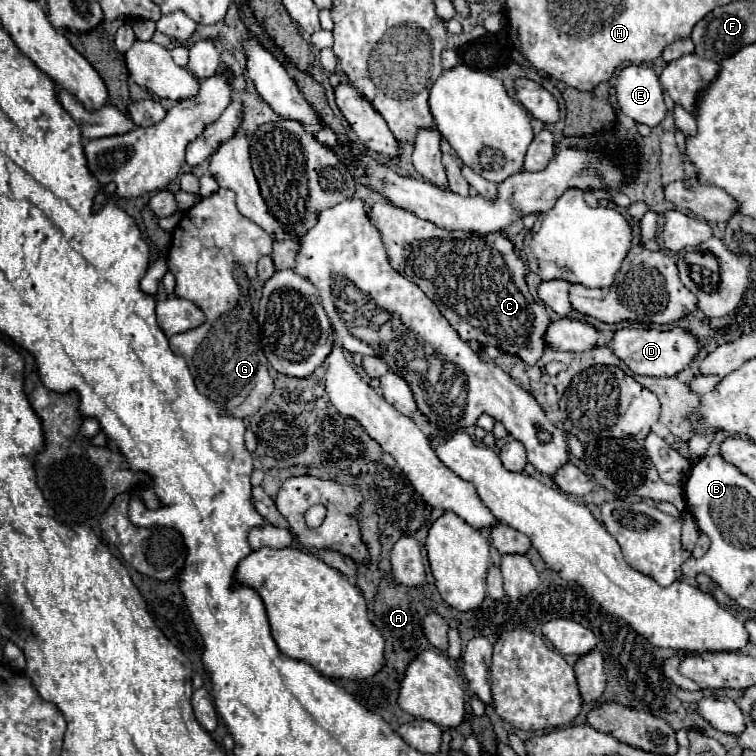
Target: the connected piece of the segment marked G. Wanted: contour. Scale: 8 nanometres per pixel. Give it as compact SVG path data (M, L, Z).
M218 189L214 195L200 199L194 207L184 211L180 225L172 233L172 245L168 251L168 269L176 277L174 293L192 301L206 317L200 327L168 337L170 349L174 355L186 359L196 389L210 401L218 403L224 415L240 419L252 417L274 391L274 381L266 367L268 359L260 347L260 329L256 323L258 299L262 297L262 283L256 275L256 263L262 255L270 255L270 251L272 237L238 211L236 195L230 189Z

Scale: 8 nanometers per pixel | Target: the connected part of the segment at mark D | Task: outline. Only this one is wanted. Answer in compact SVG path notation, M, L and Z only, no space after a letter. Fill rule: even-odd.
M626 327L614 333L612 351L618 359L622 359L636 375L650 377L674 377L680 371L688 369L696 359L700 343L686 327L672 327L666 331L658 329L642 329L642 327Z

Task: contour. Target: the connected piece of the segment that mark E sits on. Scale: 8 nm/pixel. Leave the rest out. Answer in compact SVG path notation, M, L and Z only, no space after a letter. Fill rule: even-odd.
M628 65L616 77L620 109L638 123L658 125L666 117L662 85L652 67Z

